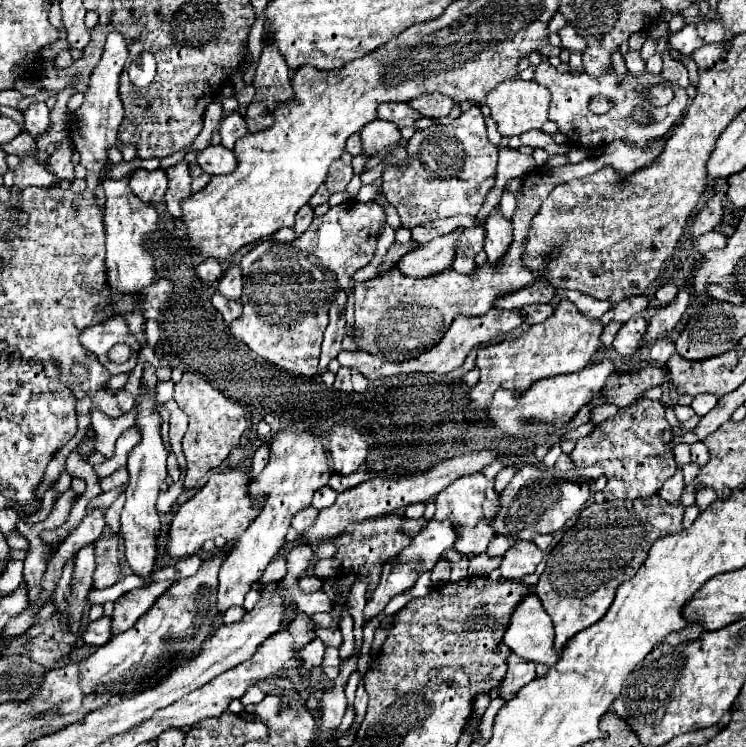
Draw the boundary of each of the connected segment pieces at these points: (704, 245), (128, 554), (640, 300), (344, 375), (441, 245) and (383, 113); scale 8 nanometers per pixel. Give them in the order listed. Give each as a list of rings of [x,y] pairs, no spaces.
[[[714,230],[694,238],[693,243],[700,254],[710,250],[722,249],[727,245],[728,237]]]
[[[145,362],[143,364],[143,376],[141,376],[141,388],[137,394],[137,416],[135,416],[135,428],[141,434],[139,444],[129,452],[127,458],[127,472],[129,472],[129,482],[125,490],[125,506],[121,512],[121,538],[125,542],[125,558],[131,566],[131,570],[137,576],[147,578],[153,570],[153,564],[157,560],[157,548],[155,548],[155,532],[159,532],[161,522],[159,522],[159,512],[155,508],[157,496],[159,496],[159,486],[167,478],[167,450],[161,442],[161,414],[157,410],[155,402],[155,386],[157,386],[157,376],[155,368]]]
[[[631,296],[631,298],[625,298],[623,302],[619,302],[617,306],[613,306],[605,316],[601,316],[599,318],[599,322],[603,324],[603,326],[607,326],[611,320],[615,320],[615,322],[627,322],[631,316],[635,316],[635,314],[639,314],[641,310],[645,310],[649,306],[649,296]]]
[[[339,368],[339,372],[335,375],[335,382],[333,384],[335,390],[352,392],[353,385],[351,380],[351,370],[349,368]]]
[[[463,228],[453,230],[451,234],[445,236],[437,236],[435,240],[419,246],[417,250],[405,254],[397,264],[401,272],[407,272],[407,276],[429,276],[429,274],[437,274],[443,272],[445,268],[451,268],[453,258],[455,258],[455,250],[457,250],[457,240],[461,236]]]
[[[387,102],[379,106],[377,118],[391,120],[399,128],[403,128],[403,126],[413,126],[421,118],[421,114],[409,102]]]

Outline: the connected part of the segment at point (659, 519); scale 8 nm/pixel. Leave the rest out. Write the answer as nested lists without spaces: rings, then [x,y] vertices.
[[[655,494],[651,500],[609,500],[591,504],[577,516],[575,524],[565,530],[563,538],[547,554],[545,570],[535,586],[543,608],[553,620],[557,652],[579,630],[605,616],[615,598],[615,588],[635,576],[655,540],[683,530],[683,512],[685,508],[679,502],[669,504]]]

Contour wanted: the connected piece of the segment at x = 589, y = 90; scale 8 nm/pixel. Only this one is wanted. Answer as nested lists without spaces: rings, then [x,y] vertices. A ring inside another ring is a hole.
[[[541,62],[535,70],[535,82],[539,82],[541,86],[549,88],[551,92],[551,108],[549,108],[549,120],[557,122],[559,130],[567,136],[567,140],[571,144],[579,144],[583,148],[597,148],[597,146],[605,146],[613,140],[625,140],[627,144],[631,146],[651,146],[653,142],[657,142],[659,138],[663,138],[669,128],[683,116],[687,104],[689,104],[689,98],[685,94],[685,88],[677,86],[677,84],[671,84],[671,82],[665,82],[661,80],[659,76],[651,76],[651,74],[643,74],[641,78],[631,78],[631,88],[623,88],[619,84],[619,78],[615,76],[615,72],[607,72],[607,76],[603,76],[603,80],[595,80],[593,76],[587,76],[585,74],[559,74],[549,62]],[[665,82],[669,88],[673,88],[675,96],[673,100],[667,104],[667,106],[653,106],[649,100],[647,100],[647,90],[655,84],[661,84]],[[595,96],[609,96],[609,100],[613,102],[613,108],[607,112],[607,114],[593,114],[589,110],[589,102],[591,98]],[[635,106],[641,106],[645,108],[651,116],[653,116],[653,122],[649,126],[639,126],[637,122],[633,122],[631,118],[631,112]]]

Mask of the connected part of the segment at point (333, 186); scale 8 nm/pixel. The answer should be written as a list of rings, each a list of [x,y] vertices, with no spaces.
[[[337,160],[331,164],[328,170],[325,186],[330,194],[345,191],[347,184],[353,177],[353,169],[351,165],[347,165],[341,160]]]

